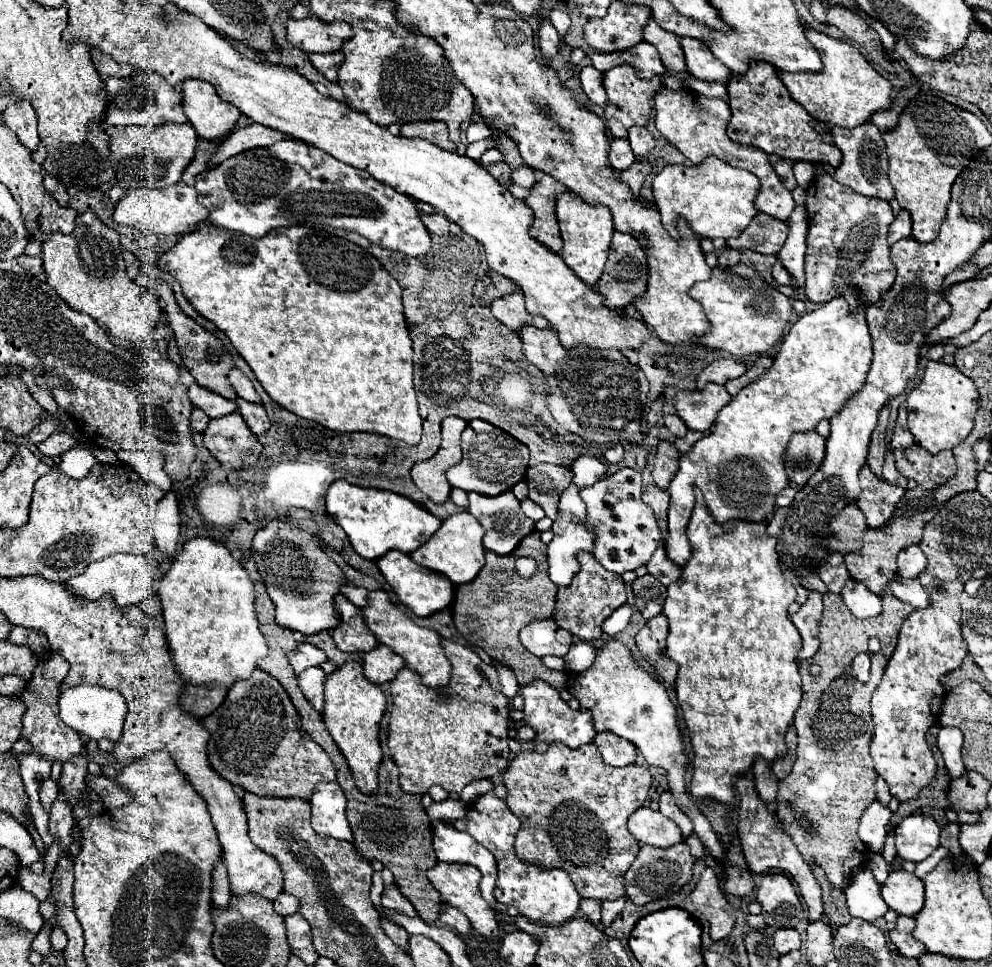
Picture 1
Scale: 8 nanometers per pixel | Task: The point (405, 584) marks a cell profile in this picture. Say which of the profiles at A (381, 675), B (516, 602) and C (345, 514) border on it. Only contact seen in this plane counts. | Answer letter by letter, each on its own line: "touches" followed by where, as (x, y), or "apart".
A: apart
B: touches (453, 597)
C: touches (391, 550)

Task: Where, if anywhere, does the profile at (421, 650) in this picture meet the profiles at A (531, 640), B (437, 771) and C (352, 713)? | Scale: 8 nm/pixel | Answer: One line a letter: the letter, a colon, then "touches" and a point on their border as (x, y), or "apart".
A: apart
B: touches (420, 675)
C: apart

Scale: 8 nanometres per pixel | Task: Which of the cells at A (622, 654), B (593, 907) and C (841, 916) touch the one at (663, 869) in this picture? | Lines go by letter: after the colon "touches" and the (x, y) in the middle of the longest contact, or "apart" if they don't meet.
A: touches (689, 849)
B: apart
C: apart

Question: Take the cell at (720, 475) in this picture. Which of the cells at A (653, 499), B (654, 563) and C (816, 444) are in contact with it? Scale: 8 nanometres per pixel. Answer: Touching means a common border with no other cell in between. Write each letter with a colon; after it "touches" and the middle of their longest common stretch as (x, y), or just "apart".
A: touches (667, 513)
B: touches (667, 554)
C: touches (787, 448)

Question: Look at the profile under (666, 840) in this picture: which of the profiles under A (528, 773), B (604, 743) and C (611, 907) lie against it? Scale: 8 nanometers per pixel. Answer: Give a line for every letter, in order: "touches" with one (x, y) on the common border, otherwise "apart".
A: touches (628, 827)
B: apart
C: apart

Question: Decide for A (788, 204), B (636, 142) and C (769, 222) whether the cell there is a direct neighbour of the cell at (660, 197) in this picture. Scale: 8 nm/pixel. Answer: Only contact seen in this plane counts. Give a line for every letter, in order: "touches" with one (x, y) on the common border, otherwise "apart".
A: touches (738, 168)
B: apart
C: touches (745, 228)

